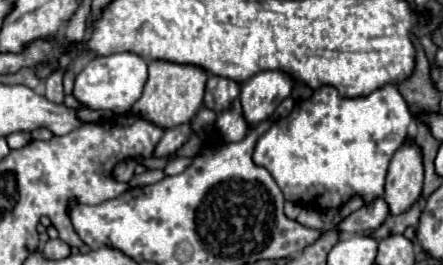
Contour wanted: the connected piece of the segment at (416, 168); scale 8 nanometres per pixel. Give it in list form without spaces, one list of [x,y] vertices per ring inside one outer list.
[[[404,144],[390,160],[384,202],[388,202],[390,214],[404,214],[410,210],[422,192],[422,154],[416,144]]]

